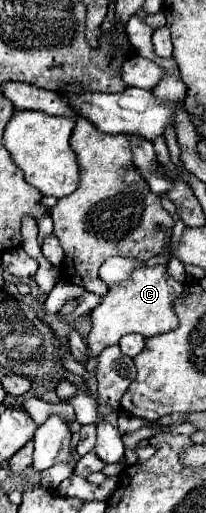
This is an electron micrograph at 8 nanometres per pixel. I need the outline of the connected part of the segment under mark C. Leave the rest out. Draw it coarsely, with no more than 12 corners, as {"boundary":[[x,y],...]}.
{"boundary":[[138,267],[90,313],[90,357],[176,329],[184,283]]}

